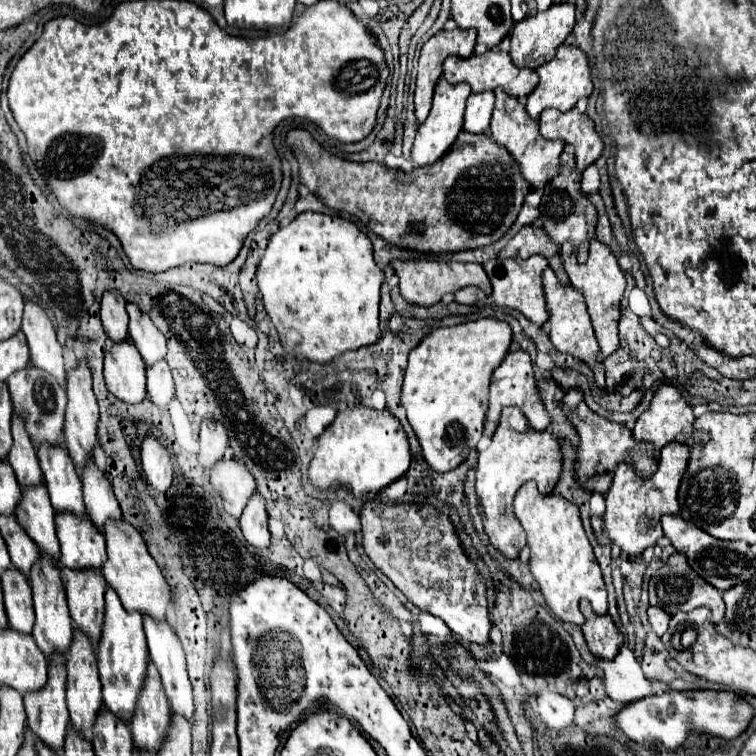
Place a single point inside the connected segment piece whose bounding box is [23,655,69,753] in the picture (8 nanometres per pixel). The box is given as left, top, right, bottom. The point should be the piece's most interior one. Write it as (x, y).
(47, 717)

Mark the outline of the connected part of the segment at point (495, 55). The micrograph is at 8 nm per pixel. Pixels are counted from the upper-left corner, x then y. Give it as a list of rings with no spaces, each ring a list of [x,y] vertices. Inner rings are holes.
[[[487,49],[481,57],[471,55],[469,59],[461,59],[461,57],[449,57],[443,63],[443,77],[449,83],[467,83],[471,85],[473,93],[483,93],[483,91],[495,91],[497,87],[501,87],[503,91],[507,91],[507,95],[513,97],[527,97],[539,83],[539,77],[533,69],[519,69],[511,63],[511,57],[505,51],[499,49]]]

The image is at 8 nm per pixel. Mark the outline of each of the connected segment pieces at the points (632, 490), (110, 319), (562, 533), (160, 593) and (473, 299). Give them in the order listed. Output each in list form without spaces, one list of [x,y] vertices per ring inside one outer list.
[[[671,443],[663,447],[659,455],[659,467],[651,479],[639,479],[633,473],[633,467],[621,463],[613,475],[613,483],[607,491],[605,515],[603,515],[603,533],[613,545],[619,545],[621,551],[629,557],[641,555],[649,545],[655,545],[663,537],[661,517],[667,513],[679,511],[677,489],[685,473],[689,459],[689,447],[681,443]]]
[[[107,291],[101,301],[101,321],[103,329],[113,343],[123,343],[127,339],[127,323],[129,315],[125,309],[125,299],[119,291]]]
[[[535,483],[523,485],[517,491],[513,503],[513,515],[521,523],[527,535],[527,547],[531,551],[529,569],[535,577],[547,607],[559,621],[583,625],[579,601],[587,599],[597,615],[607,613],[607,591],[601,577],[601,569],[595,561],[593,549],[585,535],[579,509],[565,501],[561,495],[539,495]]]
[[[121,519],[121,523],[107,523],[105,531],[107,531],[105,539],[107,539],[109,559],[103,567],[103,575],[105,575],[107,583],[117,591],[117,595],[127,611],[137,611],[155,621],[165,621],[167,605],[173,601],[175,595],[173,595],[169,583],[165,581],[161,569],[149,555],[141,533],[133,525],[129,525],[125,519]]]
[[[465,287],[465,289],[457,291],[454,296],[455,301],[457,303],[461,303],[461,305],[473,305],[473,303],[477,303],[479,289],[475,289],[475,287]]]

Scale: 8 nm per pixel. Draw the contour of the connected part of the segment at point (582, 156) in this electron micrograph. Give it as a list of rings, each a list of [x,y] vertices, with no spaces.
[[[547,109],[541,113],[539,125],[545,139],[563,139],[573,147],[579,175],[585,171],[585,167],[595,163],[603,151],[603,141],[597,135],[593,121],[587,115],[577,113],[577,109],[571,109],[567,113]]]

